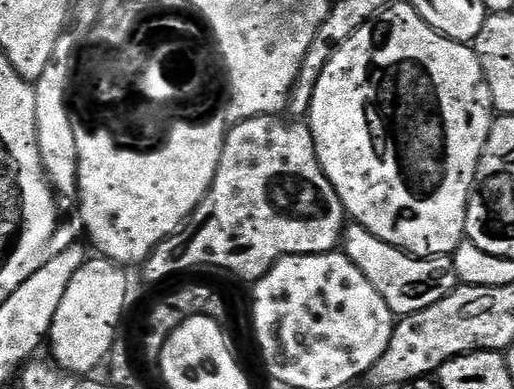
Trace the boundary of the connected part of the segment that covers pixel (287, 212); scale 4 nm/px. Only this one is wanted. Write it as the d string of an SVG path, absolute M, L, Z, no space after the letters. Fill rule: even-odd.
M276 114L255 116L228 127L219 168L207 196L180 230L154 248L151 256L145 259L143 269L147 281L161 282L172 274L181 274L196 266L218 266L221 270L230 270L246 284L252 284L283 256L336 251L342 245L346 229L345 209L319 164L315 140L308 125Z

